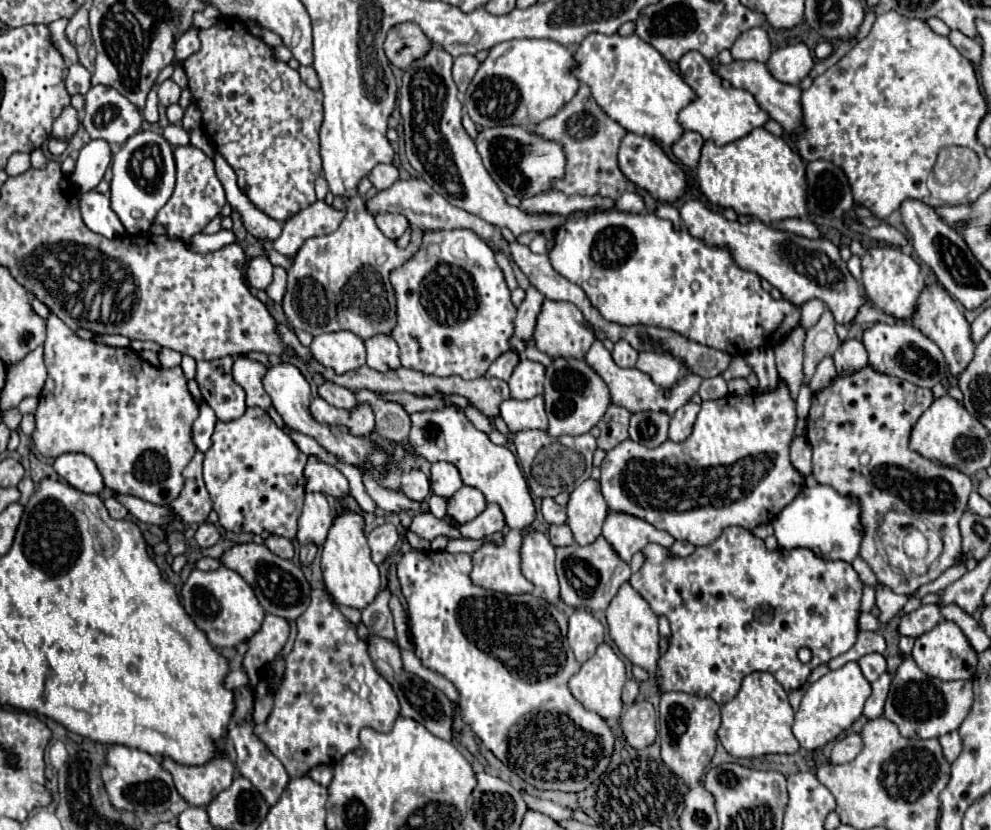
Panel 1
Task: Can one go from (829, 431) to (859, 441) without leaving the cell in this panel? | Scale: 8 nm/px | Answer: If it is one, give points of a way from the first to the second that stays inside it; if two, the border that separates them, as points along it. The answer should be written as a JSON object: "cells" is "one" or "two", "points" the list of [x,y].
{"cells":"one","points":[[844,436]]}

